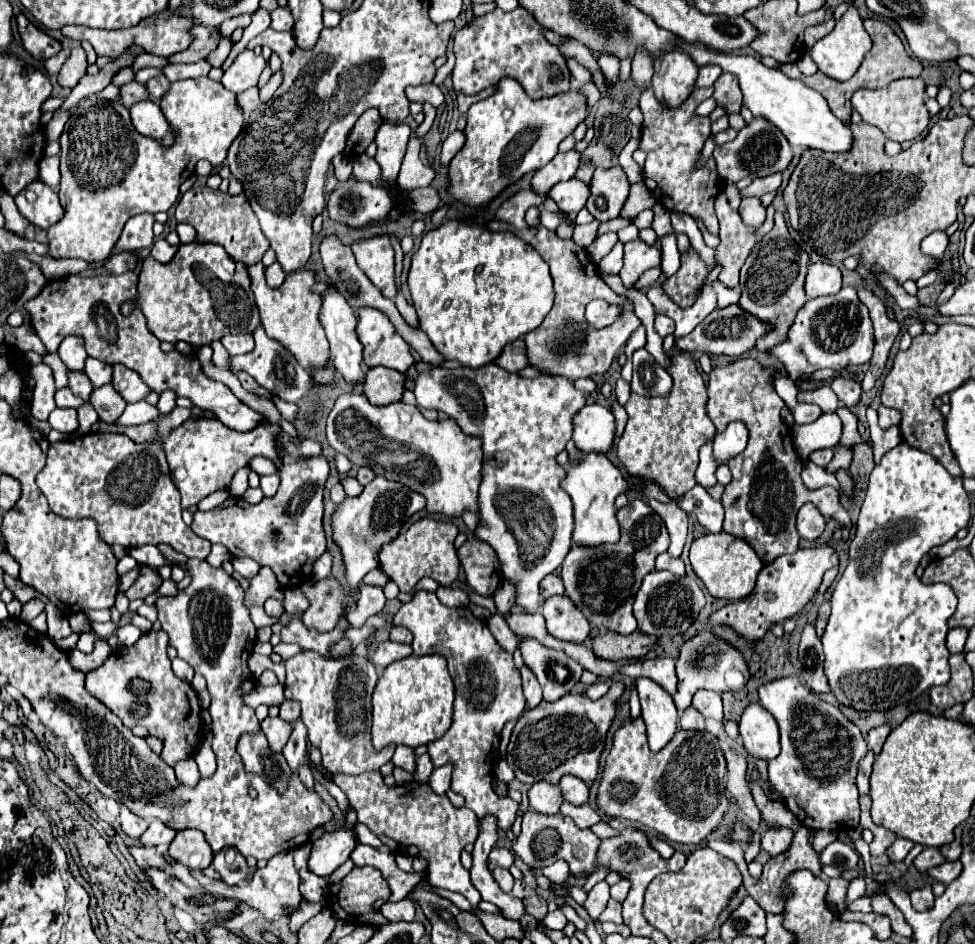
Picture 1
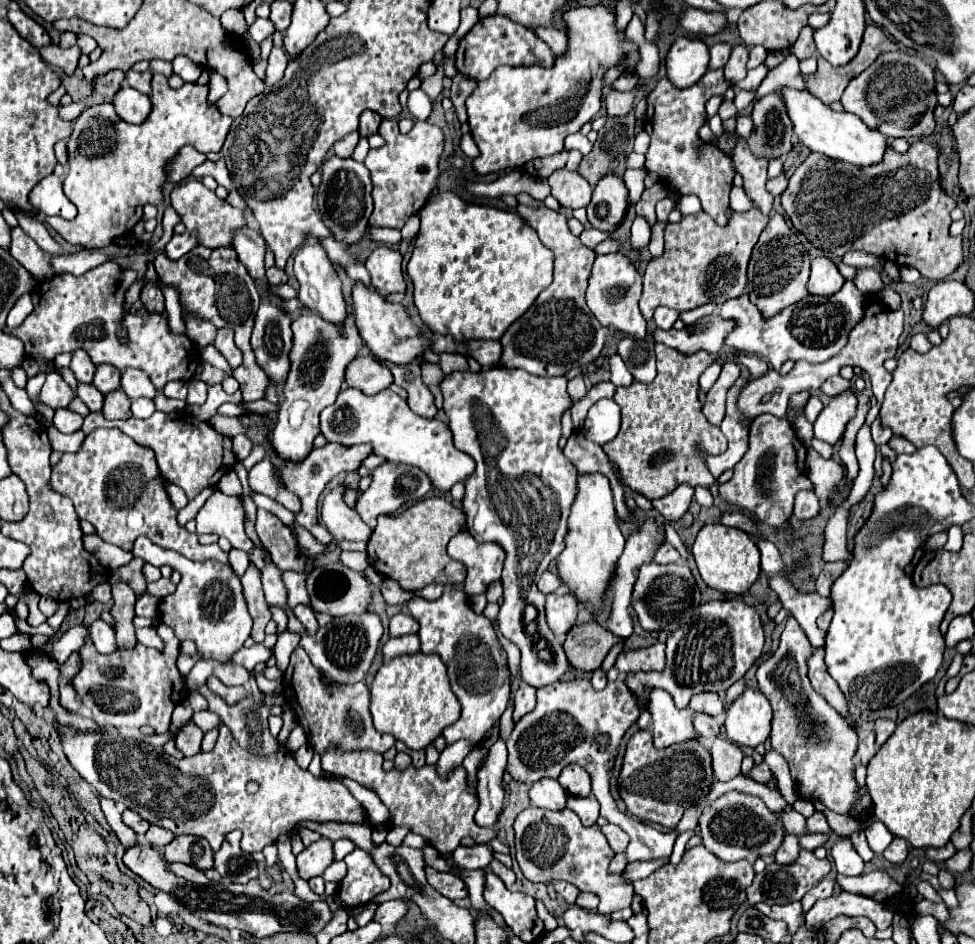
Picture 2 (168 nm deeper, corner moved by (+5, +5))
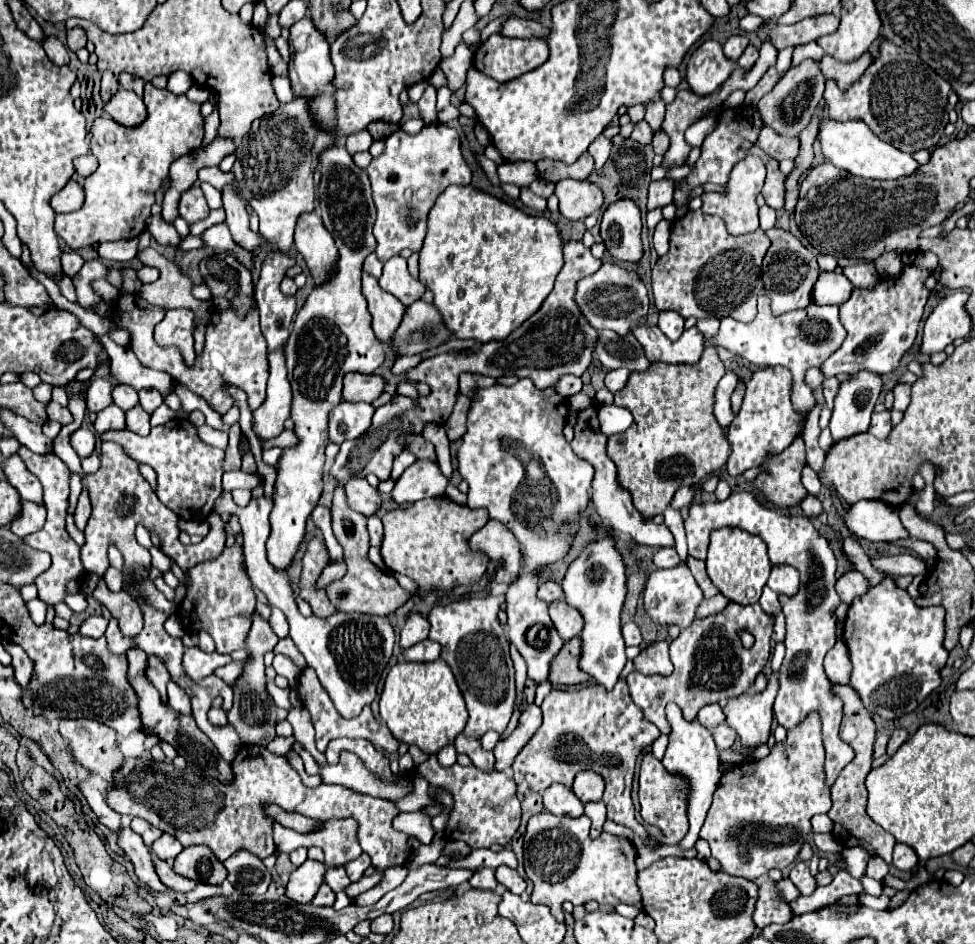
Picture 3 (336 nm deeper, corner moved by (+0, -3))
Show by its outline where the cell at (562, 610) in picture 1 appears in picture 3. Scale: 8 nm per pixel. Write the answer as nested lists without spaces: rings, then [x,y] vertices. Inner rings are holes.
[[[564,598],[550,604],[550,618],[564,642],[572,640],[574,636],[580,636],[580,630],[584,626],[584,618],[580,610],[570,606]]]

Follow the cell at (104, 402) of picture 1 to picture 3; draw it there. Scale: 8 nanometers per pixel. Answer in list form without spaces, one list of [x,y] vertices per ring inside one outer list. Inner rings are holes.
[[[134,406],[124,414],[126,414],[126,430],[136,432],[140,436],[146,436],[150,432],[150,414],[144,412],[140,406]]]

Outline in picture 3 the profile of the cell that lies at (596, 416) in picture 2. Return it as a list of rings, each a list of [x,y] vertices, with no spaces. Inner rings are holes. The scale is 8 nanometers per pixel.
[[[600,406],[598,408],[598,420],[600,420],[600,430],[604,436],[620,434],[632,424],[632,414],[626,408],[618,406]]]

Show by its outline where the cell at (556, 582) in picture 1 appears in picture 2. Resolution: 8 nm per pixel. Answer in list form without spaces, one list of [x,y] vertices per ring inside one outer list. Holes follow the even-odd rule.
[[[547,570],[547,572],[539,578],[537,586],[539,586],[539,590],[541,590],[543,594],[551,594],[551,592],[555,592],[555,590],[561,586],[561,580],[559,580],[557,574],[553,574],[553,572]]]

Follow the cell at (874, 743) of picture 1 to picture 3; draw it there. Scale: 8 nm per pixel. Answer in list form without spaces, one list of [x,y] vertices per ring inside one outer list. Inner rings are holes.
[[[896,728],[896,730],[892,732],[892,736],[890,736],[890,742],[888,742],[888,750],[886,750],[886,754],[892,756],[892,754],[904,744],[906,738],[908,738],[908,732],[906,732],[904,728]]]

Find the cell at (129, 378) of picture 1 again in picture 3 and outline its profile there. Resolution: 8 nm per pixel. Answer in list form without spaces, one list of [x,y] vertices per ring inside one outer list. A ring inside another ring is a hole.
[[[138,390],[138,398],[140,398],[140,406],[148,412],[148,414],[152,414],[162,402],[164,402],[164,398],[162,398],[162,394],[158,392],[158,390]]]

